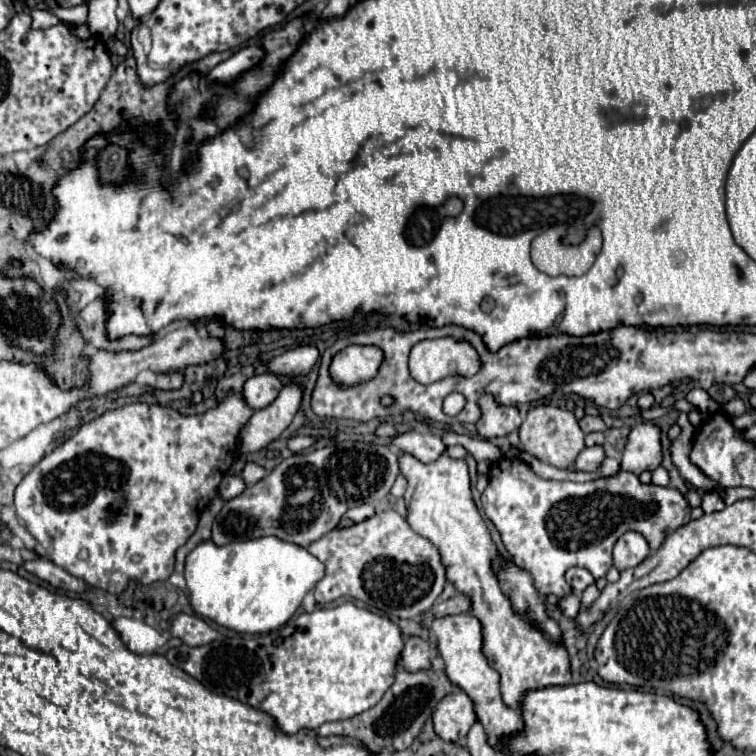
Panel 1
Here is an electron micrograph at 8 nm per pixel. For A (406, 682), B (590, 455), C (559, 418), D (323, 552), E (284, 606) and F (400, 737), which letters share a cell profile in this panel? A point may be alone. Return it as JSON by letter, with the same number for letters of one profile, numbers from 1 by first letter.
{"A":1,"B":2,"C":3,"D":4,"E":5,"F":1}

